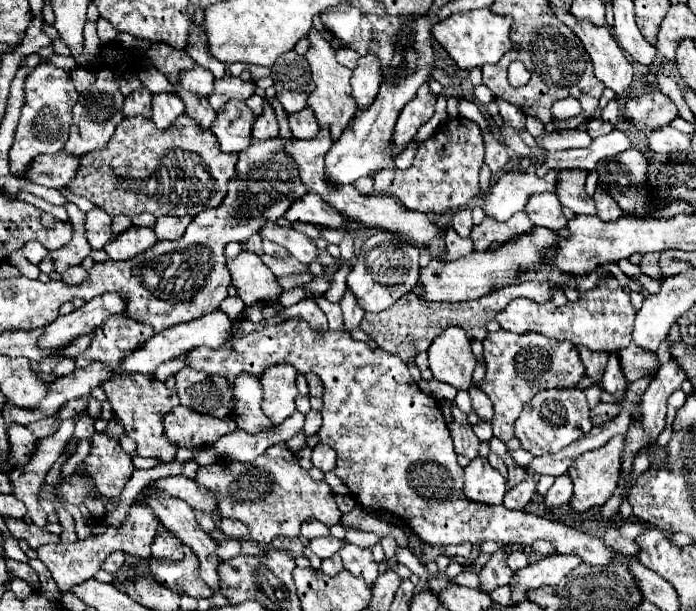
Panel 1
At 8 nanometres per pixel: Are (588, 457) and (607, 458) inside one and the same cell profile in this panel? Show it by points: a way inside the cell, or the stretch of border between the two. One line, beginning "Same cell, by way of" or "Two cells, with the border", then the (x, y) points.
Same cell, by way of (598, 458)

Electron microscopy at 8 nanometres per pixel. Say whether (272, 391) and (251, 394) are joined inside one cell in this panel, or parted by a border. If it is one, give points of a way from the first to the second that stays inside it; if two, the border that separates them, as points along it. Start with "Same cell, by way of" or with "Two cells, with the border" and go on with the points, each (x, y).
Two cells, with the border (260, 377), (262, 388), (261, 410), (274, 426)

